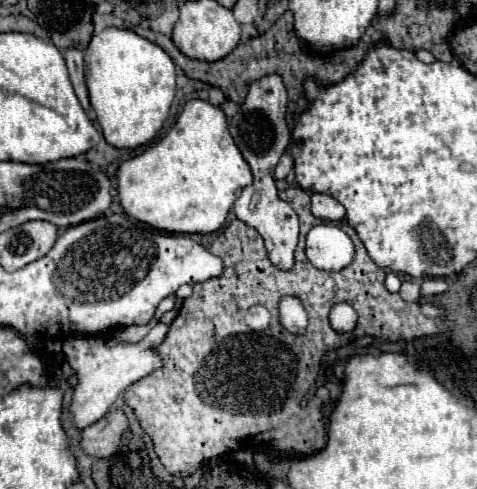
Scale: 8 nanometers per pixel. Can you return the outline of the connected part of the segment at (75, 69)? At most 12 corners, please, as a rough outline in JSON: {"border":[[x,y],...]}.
{"border":[[79,49],[63,51],[81,107],[89,113],[85,61]]}

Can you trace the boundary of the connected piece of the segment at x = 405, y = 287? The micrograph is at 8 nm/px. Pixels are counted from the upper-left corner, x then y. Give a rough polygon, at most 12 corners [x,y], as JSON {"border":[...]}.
{"border":[[402,282],[399,295],[407,302],[417,302],[420,283]]}

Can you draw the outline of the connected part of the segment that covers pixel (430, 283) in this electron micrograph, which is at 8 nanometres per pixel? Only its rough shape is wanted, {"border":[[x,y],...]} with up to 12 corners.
{"border":[[444,278],[421,281],[421,295],[435,295],[449,289]]}

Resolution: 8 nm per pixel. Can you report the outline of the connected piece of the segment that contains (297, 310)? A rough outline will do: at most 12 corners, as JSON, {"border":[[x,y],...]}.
{"border":[[283,297],[281,323],[291,333],[307,329],[307,313],[295,297]]}

